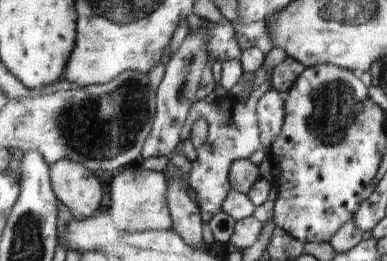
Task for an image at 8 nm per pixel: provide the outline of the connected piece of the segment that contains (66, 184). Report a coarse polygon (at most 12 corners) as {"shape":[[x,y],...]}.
{"shape":[[73,158],[51,164],[55,197],[72,218],[101,206],[97,174]]}

